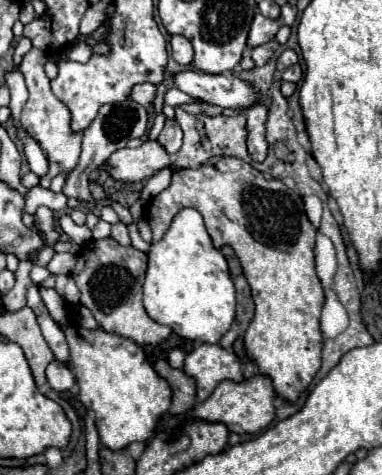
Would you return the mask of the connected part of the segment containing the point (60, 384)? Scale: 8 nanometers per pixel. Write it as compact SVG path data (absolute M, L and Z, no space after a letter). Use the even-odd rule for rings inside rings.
M52 361L46 367L46 379L48 379L48 385L58 393L72 389L76 383L74 373L64 363L58 363L58 361Z

